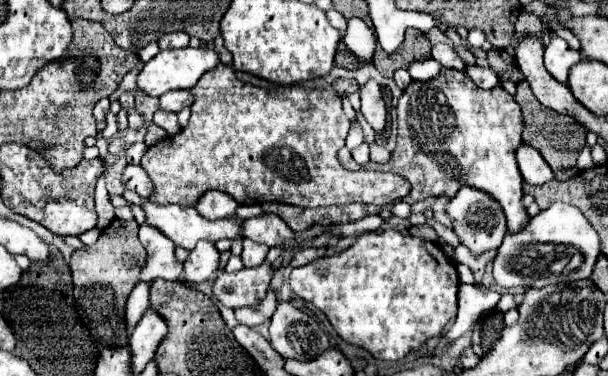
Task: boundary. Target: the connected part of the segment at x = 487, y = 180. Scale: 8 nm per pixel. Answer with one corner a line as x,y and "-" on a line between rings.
445,70
441,76
427,82
413,80
399,98
397,124
397,148
391,152
391,160
387,164
369,162
363,168
403,176
411,184
411,192
403,198
407,204
421,202
429,196
453,198
455,192
459,192
459,188
467,184
471,188
487,192
495,202
499,202
507,218
507,234
515,234
525,228
525,224
529,222
529,214
521,204
523,176
515,162
515,150
523,144
523,116
519,104
501,86
481,90
465,72
457,70

